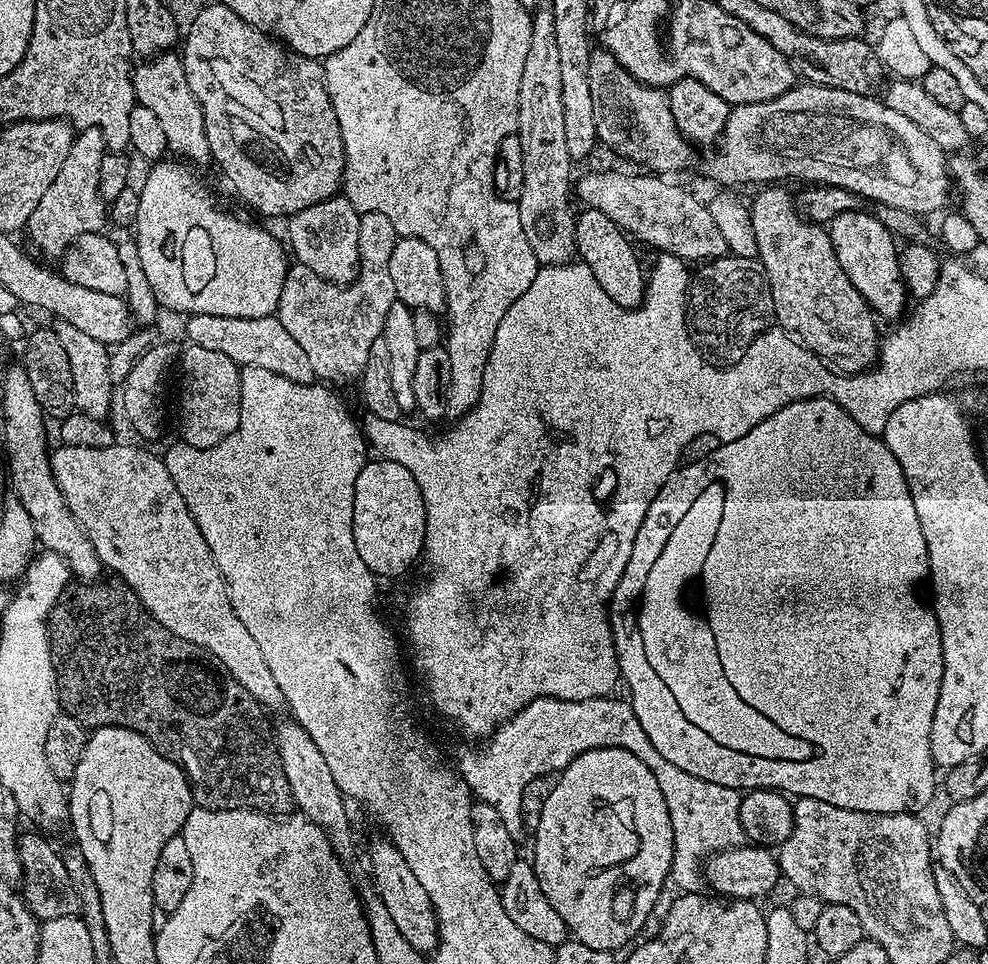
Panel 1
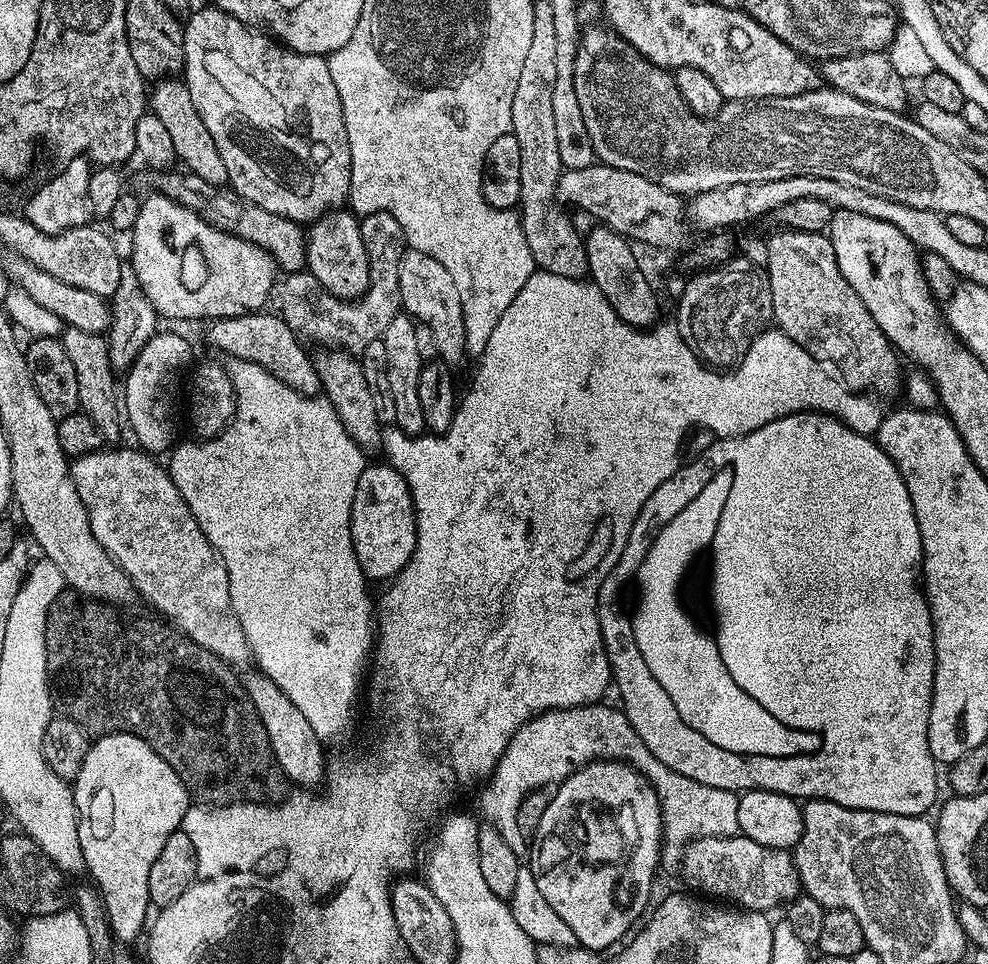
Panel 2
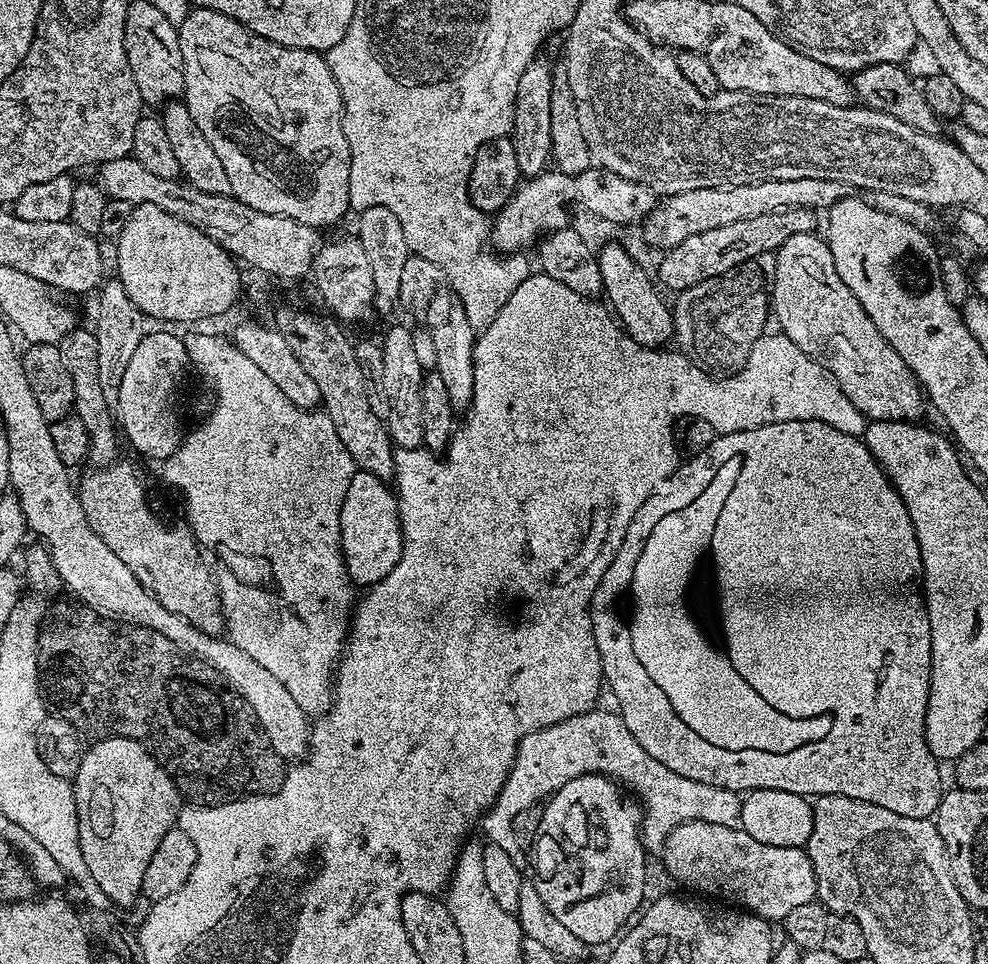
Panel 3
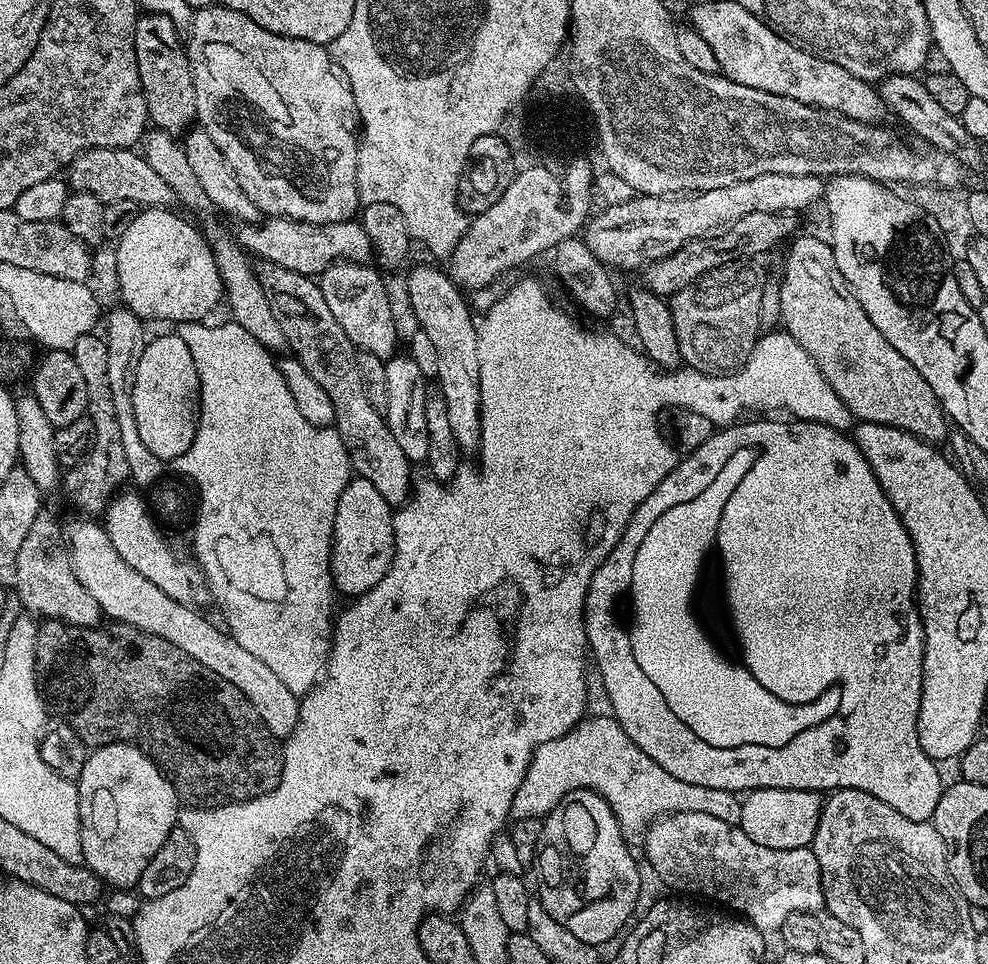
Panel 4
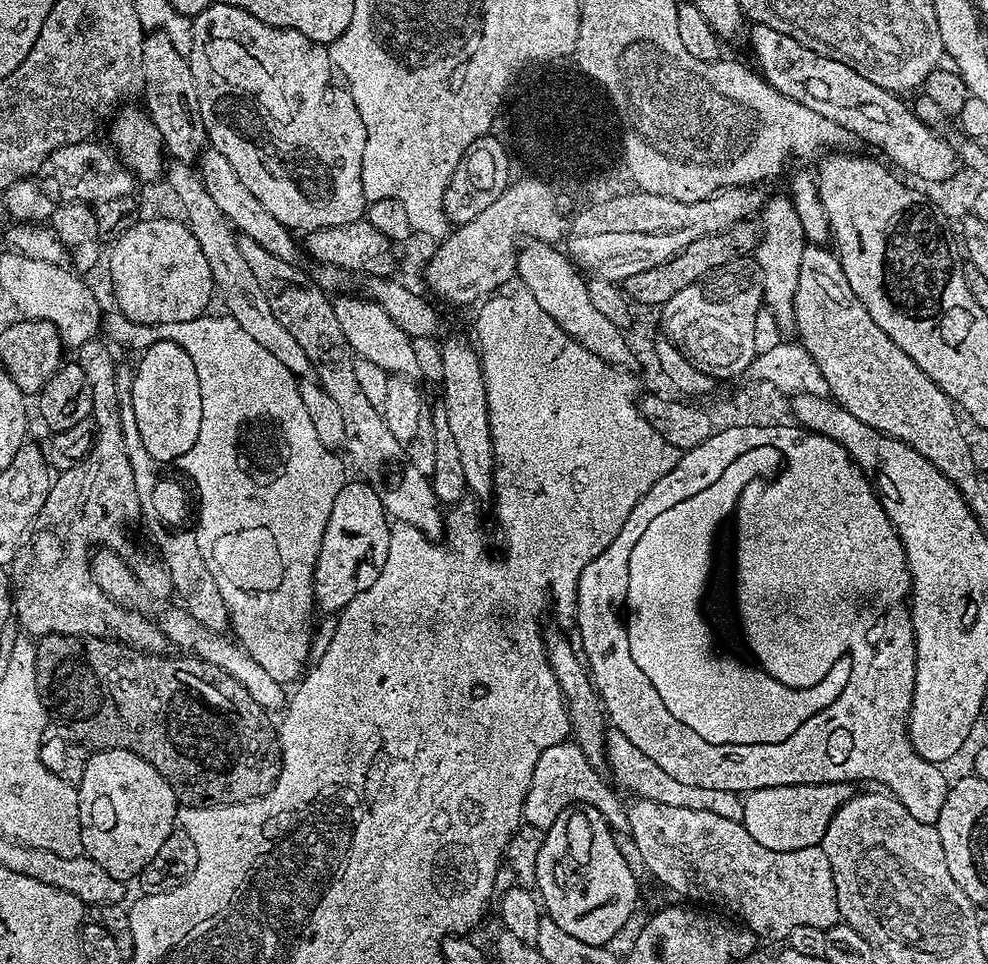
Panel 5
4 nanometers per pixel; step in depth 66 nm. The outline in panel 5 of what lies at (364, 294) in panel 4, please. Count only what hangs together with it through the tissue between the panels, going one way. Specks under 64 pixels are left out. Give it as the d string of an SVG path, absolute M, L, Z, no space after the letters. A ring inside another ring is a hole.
M340 296L332 300L334 314L338 314L338 326L342 326L342 334L346 334L346 342L350 342L353 353L369 362L378 362L378 366L390 374L419 377L413 337L408 336L406 330L402 330L402 326L398 326L398 322L394 322L394 318L390 318L390 314L386 314L375 300L361 296Z

